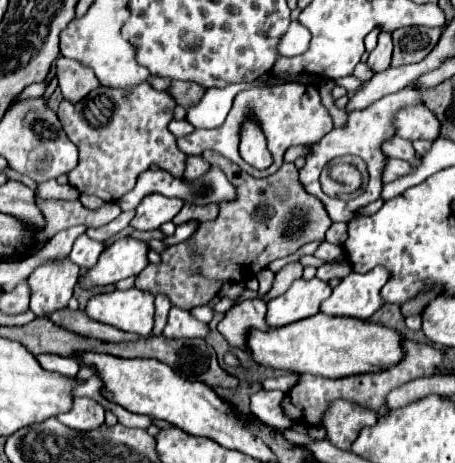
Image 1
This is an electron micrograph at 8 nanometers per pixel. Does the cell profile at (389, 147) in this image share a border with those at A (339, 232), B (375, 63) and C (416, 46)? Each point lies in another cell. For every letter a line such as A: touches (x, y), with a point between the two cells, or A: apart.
A: apart
B: apart
C: apart

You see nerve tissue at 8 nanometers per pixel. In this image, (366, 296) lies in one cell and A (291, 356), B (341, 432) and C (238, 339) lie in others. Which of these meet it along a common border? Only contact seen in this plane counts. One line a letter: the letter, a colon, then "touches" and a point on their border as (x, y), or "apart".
A: touches (343, 316)
B: apart
C: apart

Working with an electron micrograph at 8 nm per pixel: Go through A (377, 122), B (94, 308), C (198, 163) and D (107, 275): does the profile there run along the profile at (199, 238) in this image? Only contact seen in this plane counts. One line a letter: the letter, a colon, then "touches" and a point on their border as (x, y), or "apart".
A: touches (315, 196)
B: touches (143, 290)
C: touches (206, 159)
D: touches (142, 269)

